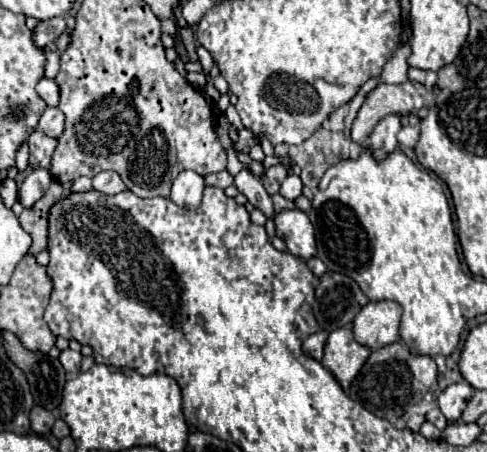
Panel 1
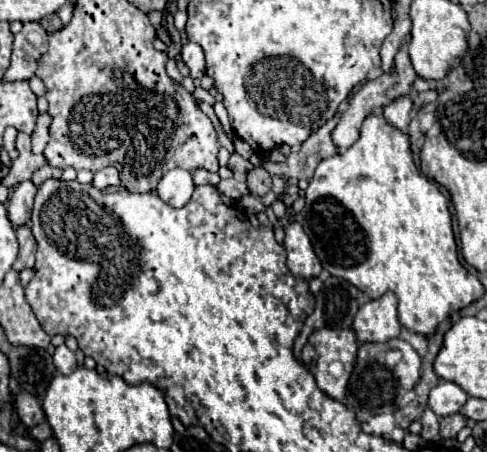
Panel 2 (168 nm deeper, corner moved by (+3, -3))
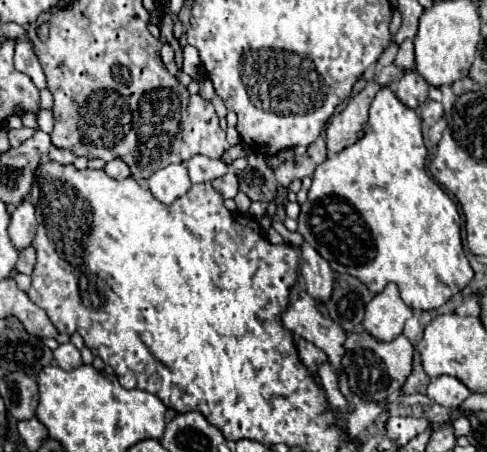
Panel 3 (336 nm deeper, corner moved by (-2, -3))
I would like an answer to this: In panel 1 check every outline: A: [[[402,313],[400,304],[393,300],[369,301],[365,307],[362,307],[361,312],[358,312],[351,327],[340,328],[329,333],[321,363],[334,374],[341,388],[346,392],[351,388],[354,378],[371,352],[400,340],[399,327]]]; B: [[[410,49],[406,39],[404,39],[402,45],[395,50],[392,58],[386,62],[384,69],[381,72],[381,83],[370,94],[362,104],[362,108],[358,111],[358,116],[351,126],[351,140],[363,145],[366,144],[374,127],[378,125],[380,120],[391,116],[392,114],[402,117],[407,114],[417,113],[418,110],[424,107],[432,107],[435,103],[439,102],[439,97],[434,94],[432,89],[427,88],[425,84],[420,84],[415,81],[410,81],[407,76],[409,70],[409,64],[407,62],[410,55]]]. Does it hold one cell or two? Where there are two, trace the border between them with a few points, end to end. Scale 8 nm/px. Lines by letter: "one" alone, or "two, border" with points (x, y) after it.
A: two, border (351, 327), (353, 336), (371, 351)
B: two, border (408, 79), (401, 83), (381, 83)

